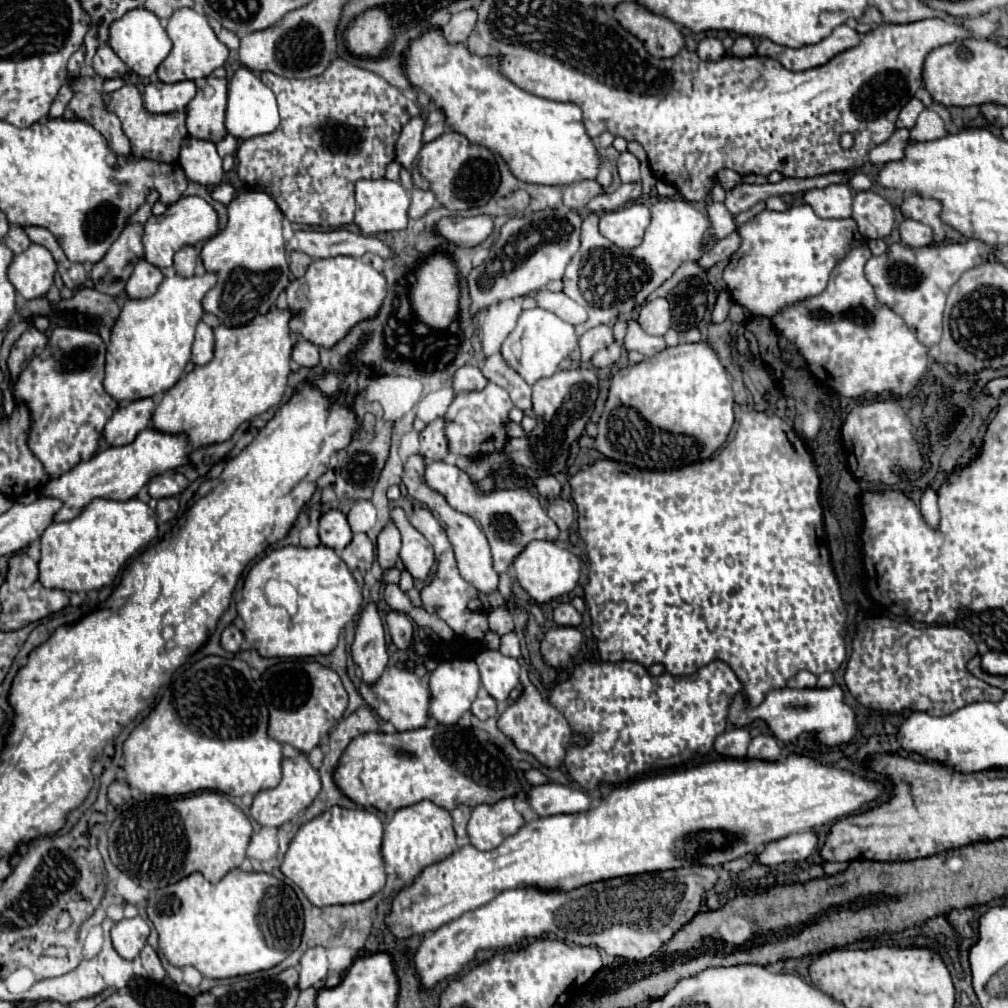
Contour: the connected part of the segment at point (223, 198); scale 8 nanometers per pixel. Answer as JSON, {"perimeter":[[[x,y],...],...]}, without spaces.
{"perimeter":[[[218,184],[214,190],[212,190],[212,198],[218,200],[220,204],[230,204],[230,200],[234,198],[234,186],[230,184]]]}

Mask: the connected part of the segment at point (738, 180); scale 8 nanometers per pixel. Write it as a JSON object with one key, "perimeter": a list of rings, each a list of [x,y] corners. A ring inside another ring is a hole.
{"perimeter":[[[722,170],[722,172],[718,172],[718,182],[720,182],[720,186],[724,188],[724,190],[732,190],[734,186],[740,186],[742,184],[742,176],[738,176],[736,172],[730,172],[730,170]]]}

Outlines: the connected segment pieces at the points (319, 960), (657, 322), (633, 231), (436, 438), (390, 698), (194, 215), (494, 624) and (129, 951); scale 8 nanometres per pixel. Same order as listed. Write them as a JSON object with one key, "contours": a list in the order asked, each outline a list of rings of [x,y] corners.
{"contours":[[[[308,948],[300,958],[300,982],[298,988],[306,990],[316,986],[328,976],[328,958],[324,948]]],[[[656,298],[640,308],[638,324],[648,334],[664,336],[666,330],[670,328],[670,320],[672,320],[672,314],[670,314],[670,304],[666,298]]],[[[628,204],[600,216],[600,234],[620,248],[636,248],[648,222],[650,210],[644,204]]],[[[444,418],[430,422],[420,434],[420,454],[426,460],[446,460],[448,456],[448,438],[444,432]]],[[[388,666],[384,670],[384,674],[374,684],[362,682],[360,684],[360,694],[368,702],[368,706],[380,716],[380,720],[392,722],[398,732],[422,728],[430,720],[428,718],[428,700],[430,700],[428,685],[424,684],[416,674],[412,674],[408,670]]],[[[184,196],[176,204],[168,206],[168,210],[160,216],[150,216],[146,226],[144,226],[144,260],[150,262],[156,268],[170,268],[174,254],[184,248],[192,246],[204,238],[210,238],[218,230],[218,216],[214,208],[202,200],[200,196]]],[[[498,608],[494,612],[490,612],[488,616],[488,622],[490,622],[490,630],[496,632],[496,634],[506,634],[510,630],[514,630],[514,622],[512,622],[512,616],[504,610],[504,608]]],[[[136,916],[130,920],[122,920],[112,928],[112,944],[124,960],[134,960],[140,954],[140,950],[146,946],[148,934],[150,928],[146,920]]]]}

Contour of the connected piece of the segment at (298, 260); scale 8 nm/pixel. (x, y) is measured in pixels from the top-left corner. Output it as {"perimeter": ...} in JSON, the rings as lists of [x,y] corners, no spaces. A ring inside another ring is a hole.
{"perimeter":[[[292,252],[290,254],[290,272],[298,278],[298,276],[302,276],[306,272],[310,262],[312,262],[312,258],[308,254],[304,254],[304,252]]]}

